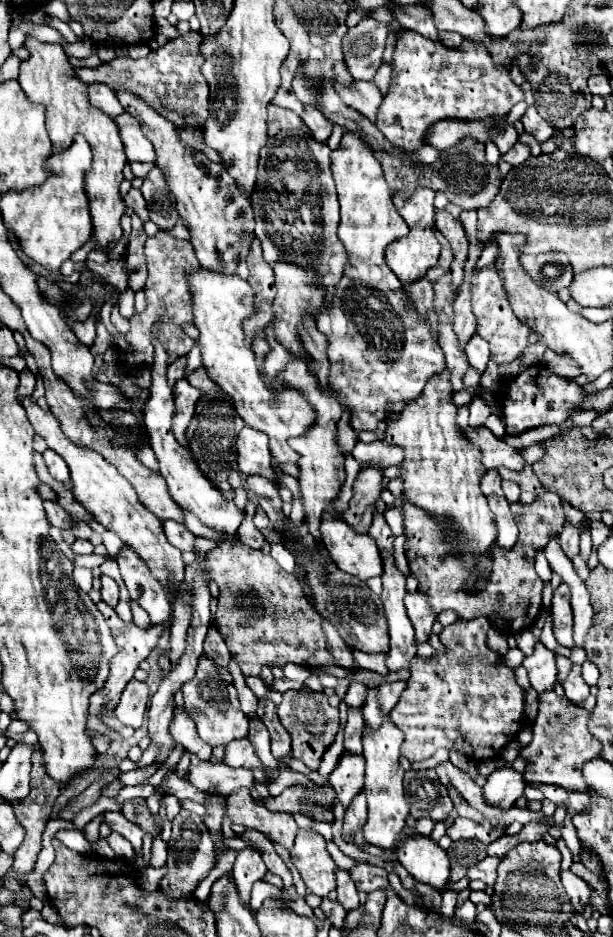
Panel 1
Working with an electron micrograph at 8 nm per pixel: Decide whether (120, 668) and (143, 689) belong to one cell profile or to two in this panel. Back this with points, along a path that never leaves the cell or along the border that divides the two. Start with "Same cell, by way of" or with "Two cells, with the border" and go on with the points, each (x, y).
Two cells, with the border (134, 678), (124, 689), (119, 705), (116, 705), (114, 713), (116, 714), (116, 719), (120, 720), (120, 723), (136, 730)

